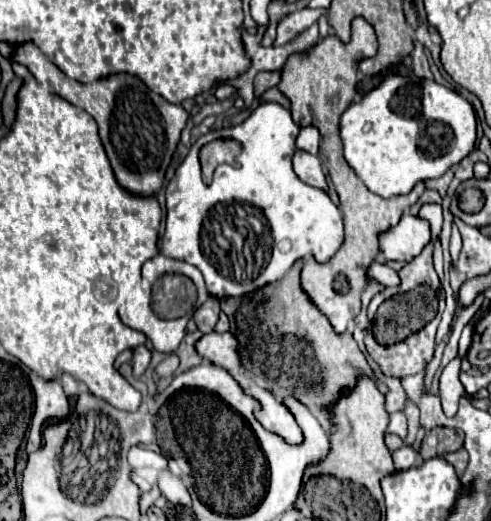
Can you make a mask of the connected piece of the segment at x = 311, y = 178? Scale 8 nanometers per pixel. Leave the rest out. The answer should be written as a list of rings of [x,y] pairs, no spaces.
[[[296,151],[294,159],[292,159],[292,165],[294,165],[294,173],[298,175],[300,181],[304,181],[304,183],[308,183],[312,187],[318,187],[322,191],[328,191],[326,175],[324,175],[322,163],[320,163],[320,159],[316,155]]]

